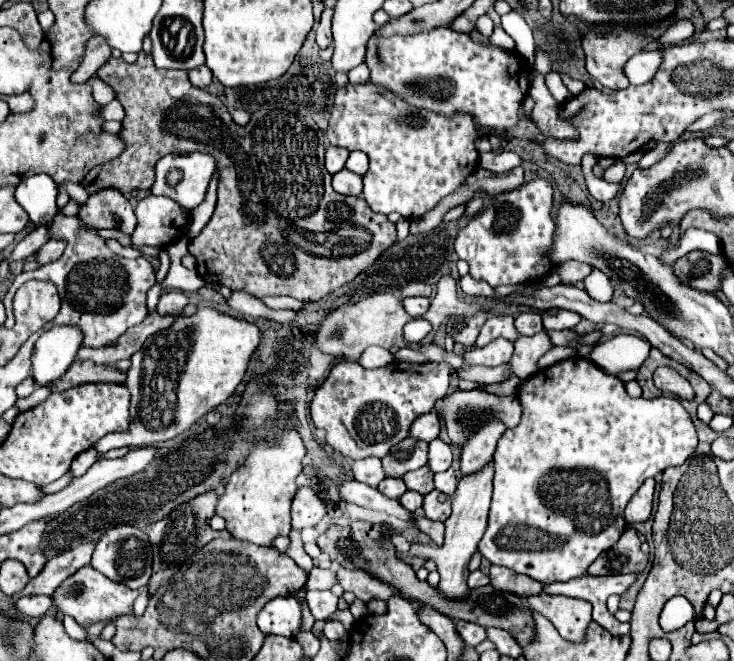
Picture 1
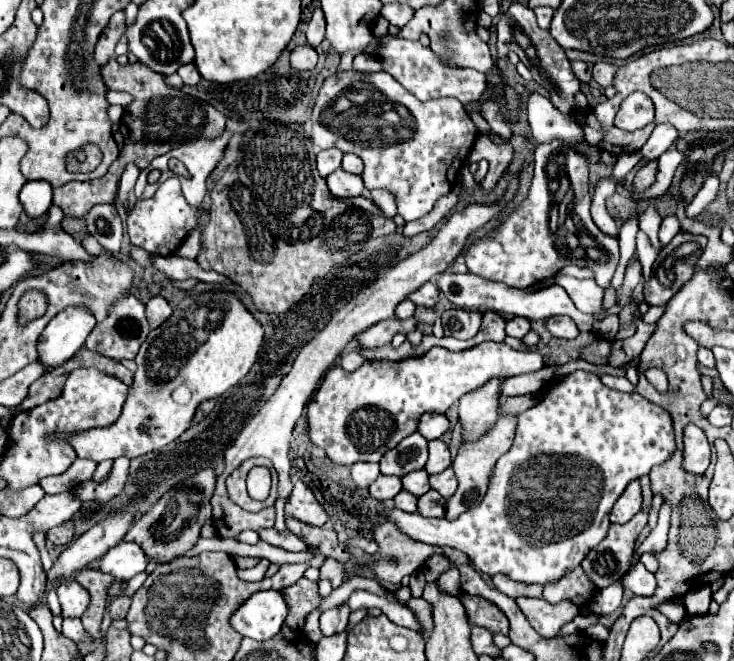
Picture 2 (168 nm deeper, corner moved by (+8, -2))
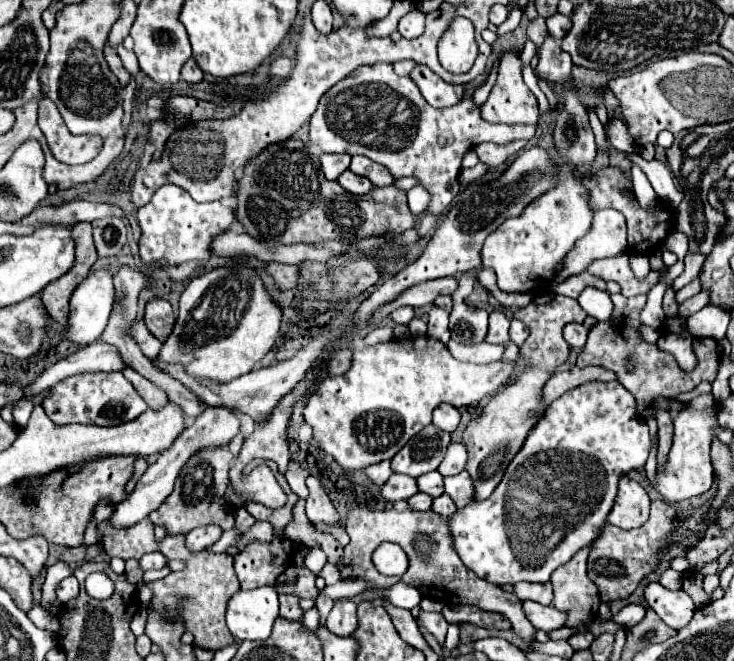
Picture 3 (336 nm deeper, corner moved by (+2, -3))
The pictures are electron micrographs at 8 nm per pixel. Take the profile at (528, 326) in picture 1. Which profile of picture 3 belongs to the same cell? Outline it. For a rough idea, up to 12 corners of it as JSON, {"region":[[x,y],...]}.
{"region":[[518,319],[510,323],[510,339],[522,345],[528,337],[526,325]]}

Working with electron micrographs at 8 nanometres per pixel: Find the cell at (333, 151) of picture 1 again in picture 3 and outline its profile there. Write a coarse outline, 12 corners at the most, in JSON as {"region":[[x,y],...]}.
{"region":[[320,155],[326,179],[338,179],[350,155]]}

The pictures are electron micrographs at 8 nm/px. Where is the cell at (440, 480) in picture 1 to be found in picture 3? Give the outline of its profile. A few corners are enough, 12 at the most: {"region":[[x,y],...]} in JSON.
{"region":[[466,471],[444,477],[444,489],[456,507],[468,505],[474,497]]}

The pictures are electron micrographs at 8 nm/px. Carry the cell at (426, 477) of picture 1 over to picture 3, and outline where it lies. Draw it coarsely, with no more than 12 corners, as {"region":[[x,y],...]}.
{"region":[[430,471],[416,479],[418,489],[430,497],[440,497],[442,475]]}

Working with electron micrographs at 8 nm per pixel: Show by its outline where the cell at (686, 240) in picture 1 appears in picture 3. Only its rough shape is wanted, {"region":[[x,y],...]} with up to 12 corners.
{"region":[[632,167],[634,195],[644,209],[658,205],[652,189],[640,167]]}

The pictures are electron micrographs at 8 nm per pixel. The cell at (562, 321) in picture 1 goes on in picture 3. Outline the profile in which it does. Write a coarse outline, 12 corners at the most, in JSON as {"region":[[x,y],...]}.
{"region":[[568,323],[564,339],[570,347],[584,347],[588,329],[582,323]]}

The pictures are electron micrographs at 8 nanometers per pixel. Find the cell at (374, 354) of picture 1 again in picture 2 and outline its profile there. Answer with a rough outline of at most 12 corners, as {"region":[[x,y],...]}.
{"region":[[346,352],[340,366],[346,372],[360,368],[364,358],[358,352]]}

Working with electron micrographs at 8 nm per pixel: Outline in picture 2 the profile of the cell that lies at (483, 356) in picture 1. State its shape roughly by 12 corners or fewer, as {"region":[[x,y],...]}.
{"region":[[504,342],[332,366],[306,416],[334,464],[378,462],[492,378],[544,368]]}

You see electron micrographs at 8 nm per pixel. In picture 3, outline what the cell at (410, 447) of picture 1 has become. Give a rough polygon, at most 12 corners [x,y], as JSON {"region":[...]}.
{"region":[[422,429],[390,461],[392,471],[414,479],[436,471],[450,433]]}

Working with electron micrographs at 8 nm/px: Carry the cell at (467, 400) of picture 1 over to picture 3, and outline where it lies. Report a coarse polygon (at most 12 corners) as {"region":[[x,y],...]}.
{"region":[[572,367],[554,373],[542,389],[550,405],[586,381],[614,381],[604,367]]}

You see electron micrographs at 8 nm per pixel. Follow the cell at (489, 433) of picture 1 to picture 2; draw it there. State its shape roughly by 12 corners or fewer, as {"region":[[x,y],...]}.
{"region":[[502,378],[460,398],[462,440],[496,422]]}

